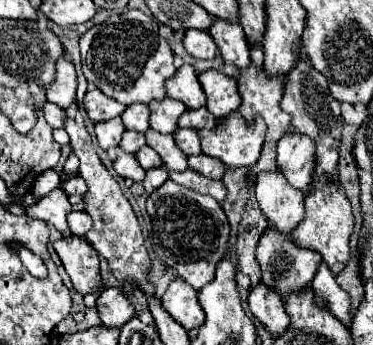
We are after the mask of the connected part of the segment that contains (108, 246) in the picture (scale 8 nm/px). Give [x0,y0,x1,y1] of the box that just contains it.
[65,116,149,290]

